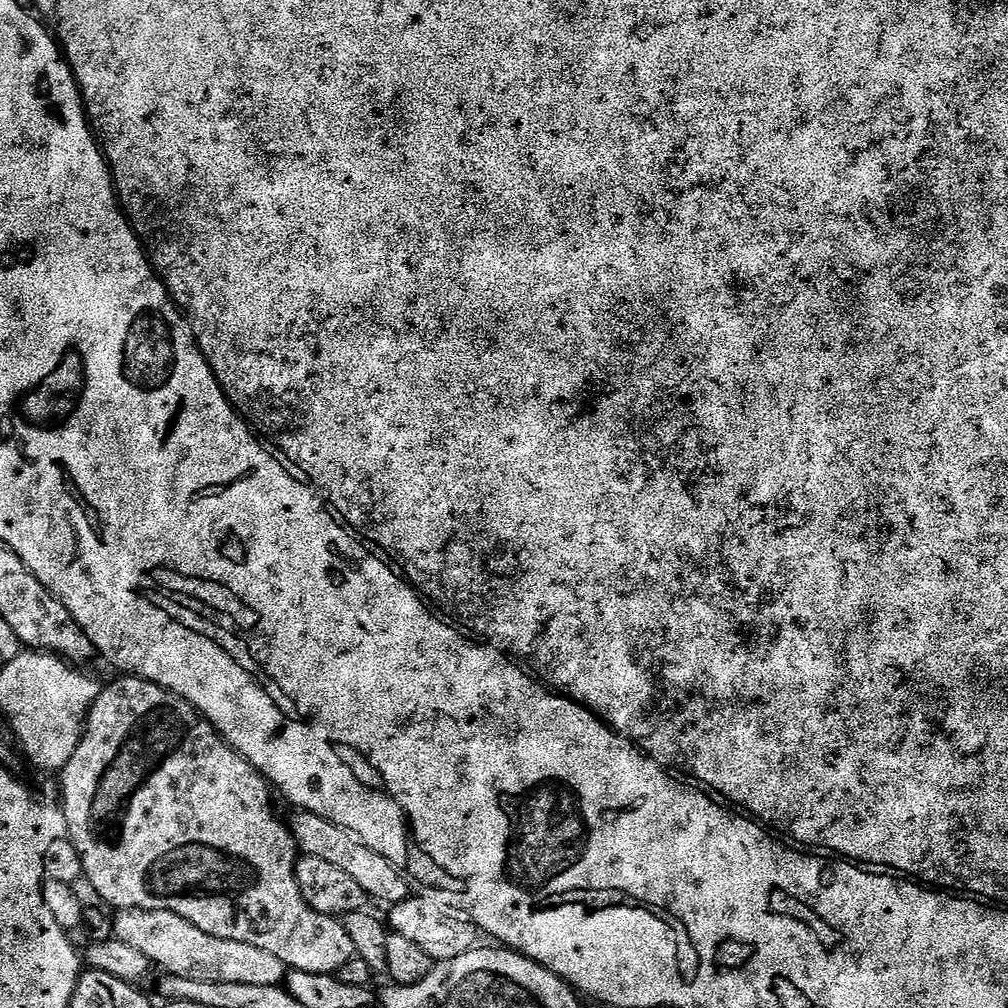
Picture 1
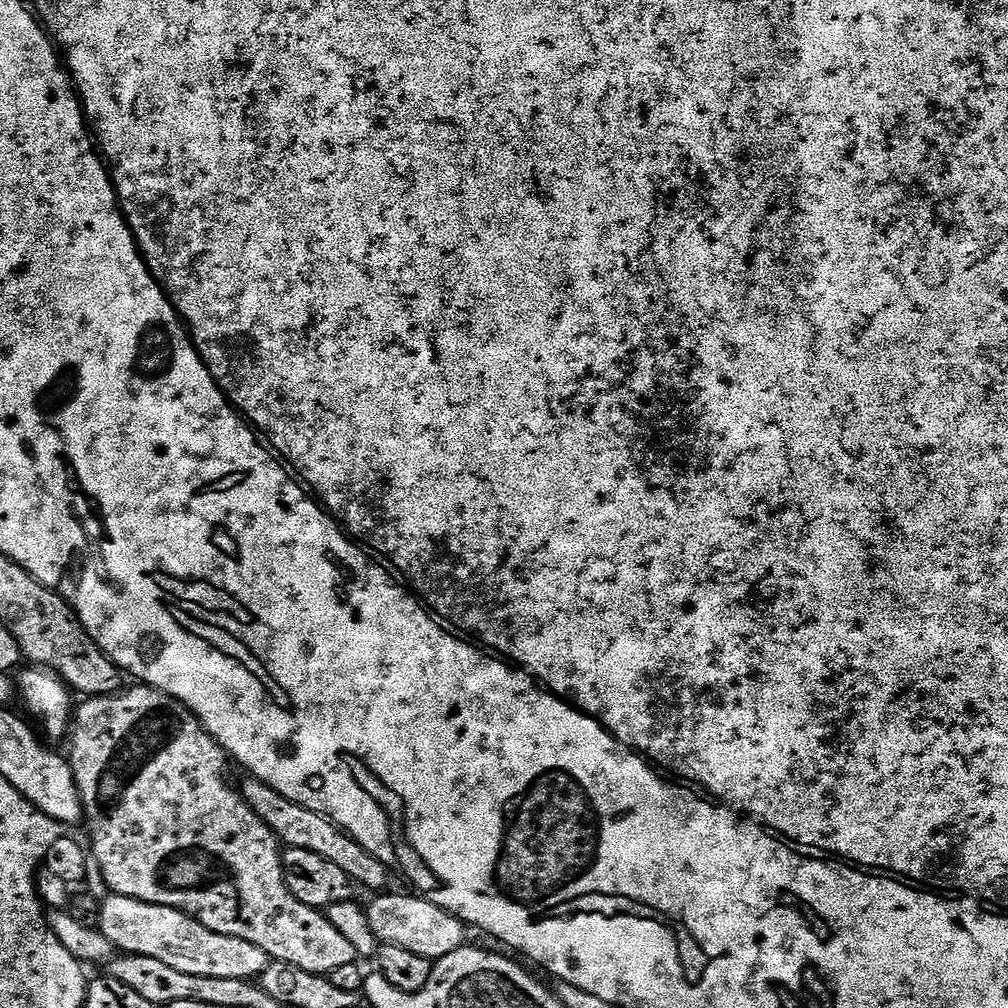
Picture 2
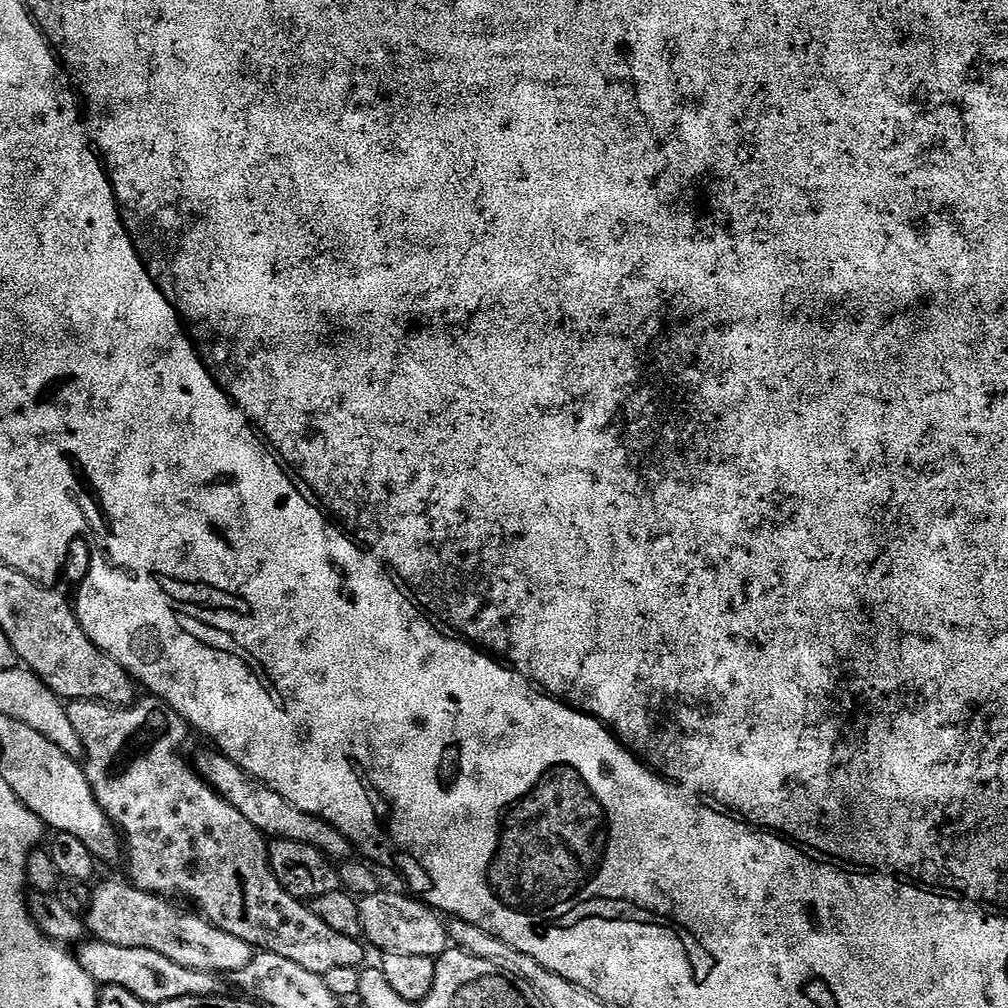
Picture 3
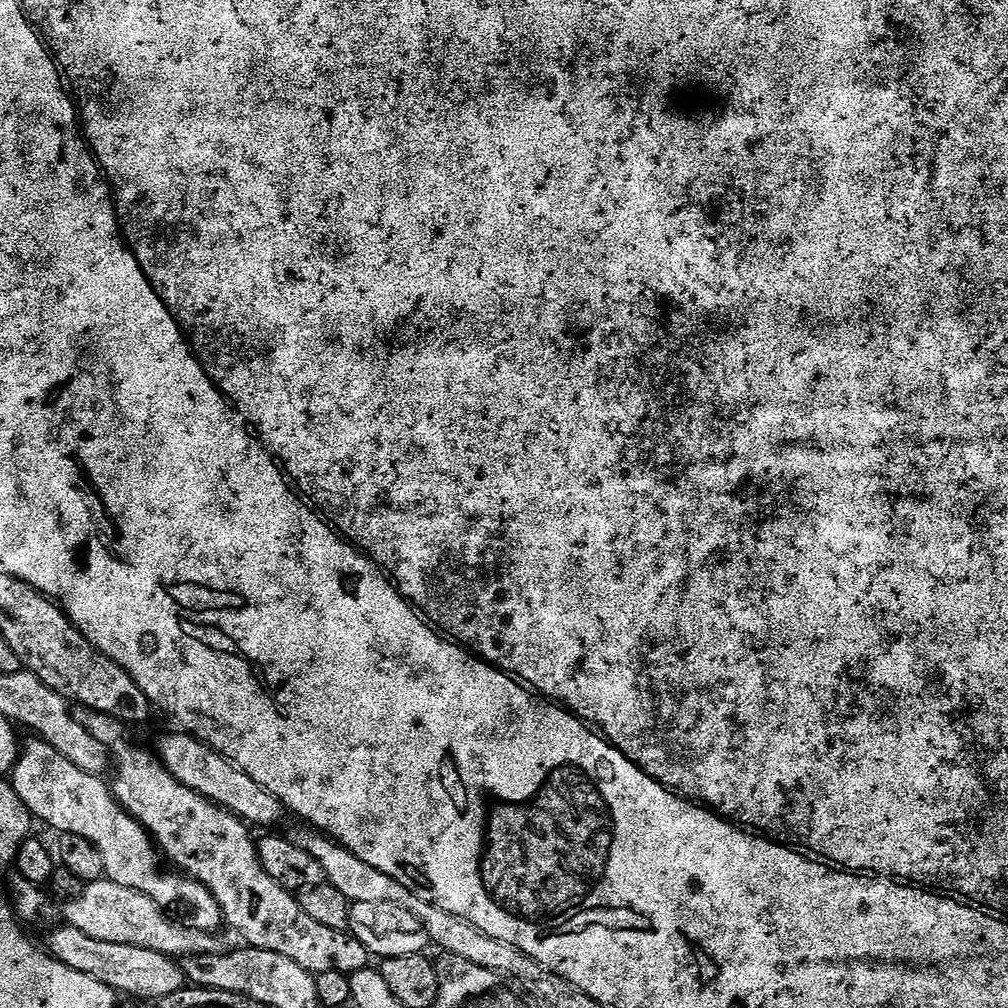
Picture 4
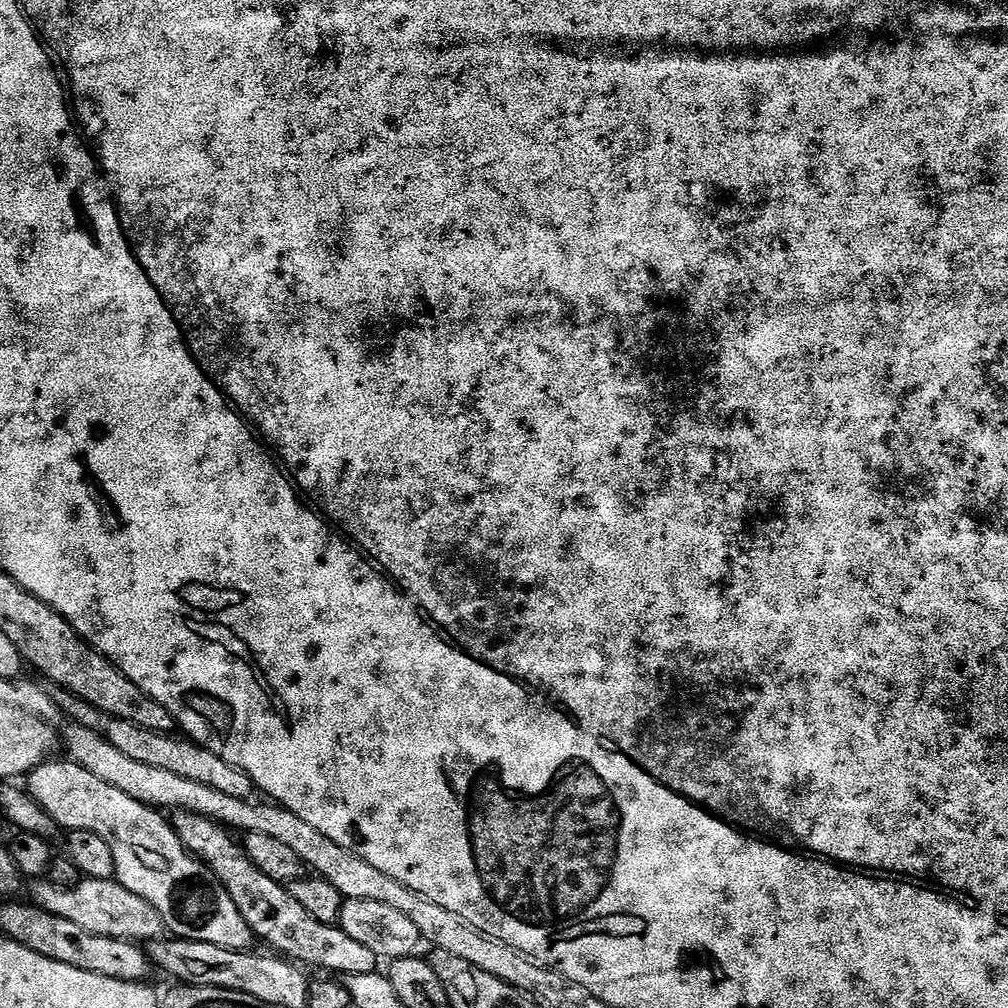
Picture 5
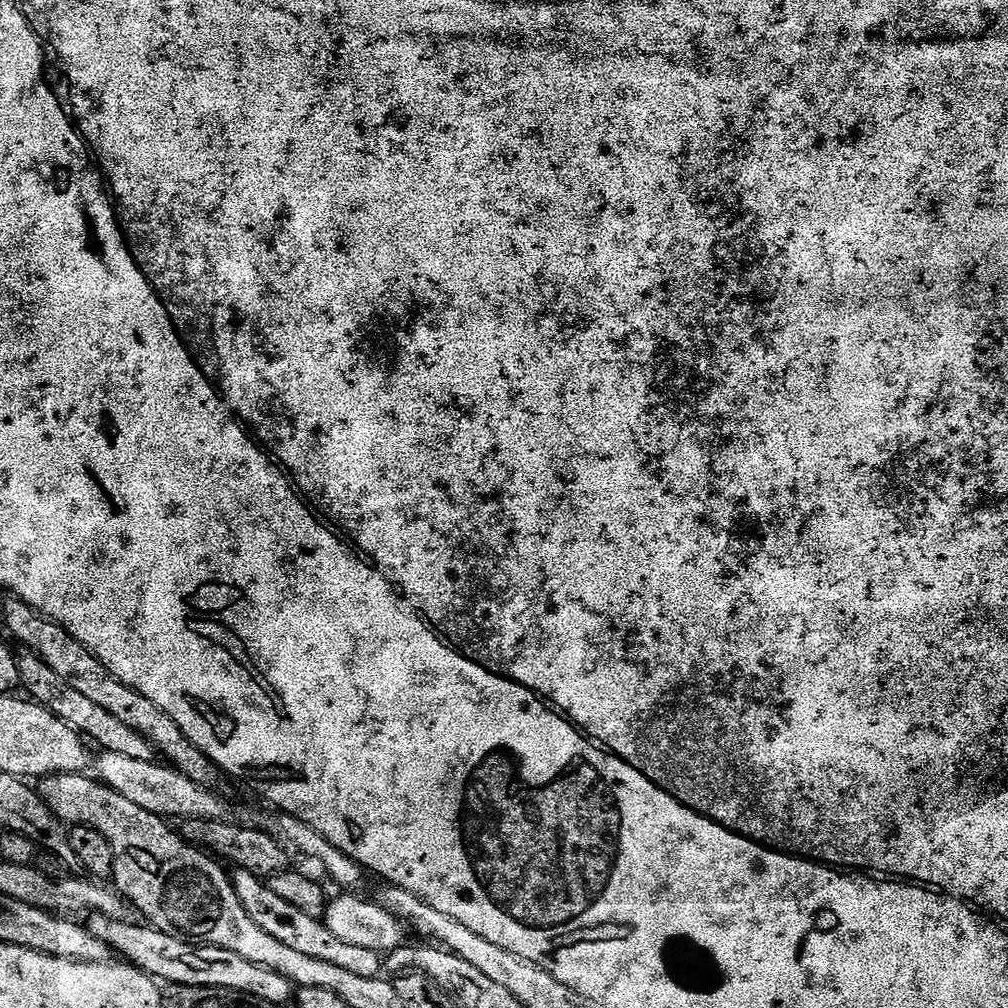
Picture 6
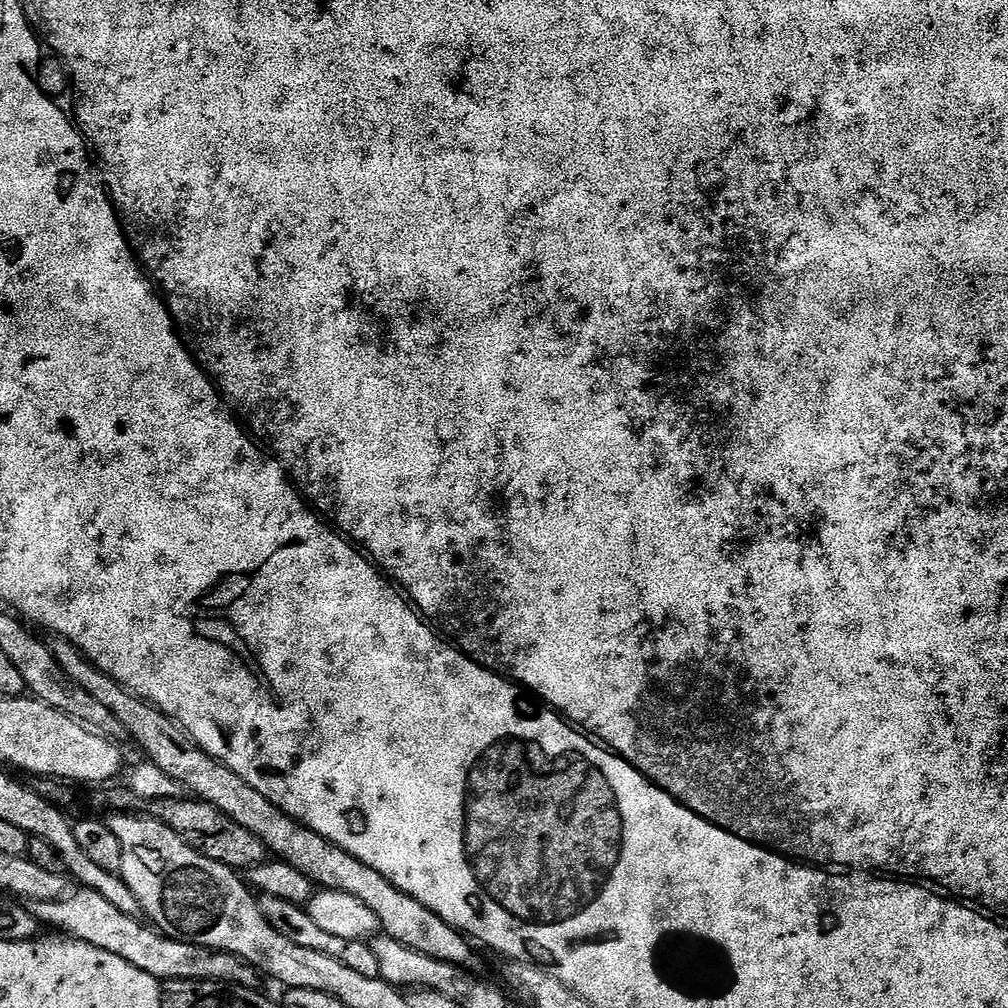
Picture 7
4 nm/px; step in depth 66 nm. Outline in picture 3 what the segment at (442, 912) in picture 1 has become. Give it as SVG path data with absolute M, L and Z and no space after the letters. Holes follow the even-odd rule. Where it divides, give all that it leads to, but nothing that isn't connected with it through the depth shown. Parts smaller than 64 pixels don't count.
M381 890L363 897L360 900L363 939L369 945L372 943L374 947L380 948L381 953L422 954L435 958L447 952L450 947L450 937L448 925L442 919L441 913L419 899L408 896L399 896L396 892Z

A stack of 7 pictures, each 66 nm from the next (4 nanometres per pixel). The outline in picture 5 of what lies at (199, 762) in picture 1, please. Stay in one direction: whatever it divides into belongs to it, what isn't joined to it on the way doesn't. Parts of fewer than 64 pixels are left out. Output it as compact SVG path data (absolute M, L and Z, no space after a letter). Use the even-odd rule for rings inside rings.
M177 811L173 816L176 817L171 817L170 823L184 847L215 874L222 886L226 886L234 906L238 906L257 941L265 940L273 953L300 966L309 964L312 968L321 968L324 974L345 978L377 971L378 957L374 950L350 938L336 924L318 922L318 918L302 910L285 885L274 882L274 878L266 878L266 874L248 860L243 843L223 824L196 816L193 812Z

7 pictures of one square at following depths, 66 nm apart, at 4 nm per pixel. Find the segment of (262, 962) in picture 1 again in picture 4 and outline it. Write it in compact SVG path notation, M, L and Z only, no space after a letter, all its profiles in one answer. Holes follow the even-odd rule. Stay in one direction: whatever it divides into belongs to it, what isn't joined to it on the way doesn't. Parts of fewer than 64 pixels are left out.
M107 878L85 883L82 894L63 905L62 916L67 923L82 930L82 934L98 938L98 942L142 946L146 950L158 950L173 958L220 952L222 948L219 935L187 928L180 921L173 920L146 894L130 886L118 886L118 882Z

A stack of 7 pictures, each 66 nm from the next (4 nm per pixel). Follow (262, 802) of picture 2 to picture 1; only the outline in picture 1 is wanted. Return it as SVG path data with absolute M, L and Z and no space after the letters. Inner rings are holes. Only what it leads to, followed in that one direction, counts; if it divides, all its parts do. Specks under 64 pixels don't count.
M299 810L291 813L290 827L292 836L296 839L296 847L303 855L323 858L325 862L331 862L333 866L338 866L345 874L351 874L366 890L366 894L373 901L381 900L385 906L391 906L408 899L410 895L410 880L401 869L395 868L389 860L382 858L378 850L366 846L350 830L330 822L313 812L302 812Z

